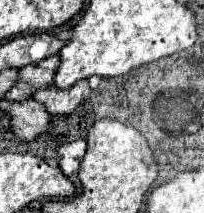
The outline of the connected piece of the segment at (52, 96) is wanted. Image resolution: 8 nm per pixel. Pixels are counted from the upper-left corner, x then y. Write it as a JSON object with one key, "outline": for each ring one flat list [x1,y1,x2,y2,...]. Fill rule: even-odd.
{"outline":[[88,79,84,81,78,81,76,85,72,85,70,89,58,89,58,87,52,87,52,89,38,89,34,91,34,99,44,103,46,109,50,109,52,115,64,115,64,113,72,113,76,111,78,105,82,105,88,95,90,95,90,85,88,85]]}

